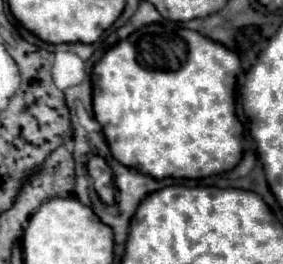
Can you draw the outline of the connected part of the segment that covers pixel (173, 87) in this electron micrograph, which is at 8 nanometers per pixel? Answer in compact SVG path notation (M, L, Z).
M152 24L146 28L140 28L138 34L134 34L132 38L126 38L122 42L118 42L114 48L110 48L106 52L106 56L94 66L92 70L92 84L94 84L94 116L102 126L102 132L108 140L108 146L114 154L114 158L134 170L142 170L142 174L148 174L152 178L206 178L212 174L222 174L232 170L240 158L242 158L242 124L234 114L234 88L236 88L236 74L240 70L240 58L228 50L226 46L222 46L220 42L214 42L206 36L202 36L200 32L182 28L174 24Z

